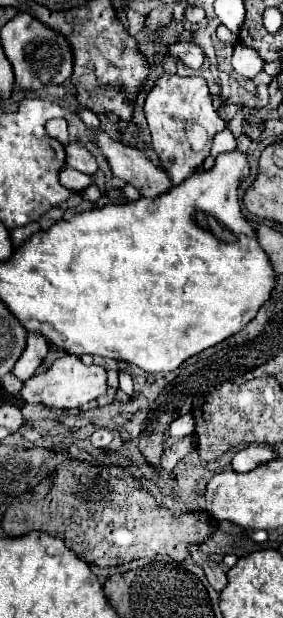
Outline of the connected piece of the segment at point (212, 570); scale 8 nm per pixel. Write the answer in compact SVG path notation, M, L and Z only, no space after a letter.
M193 547L193 549L191 549L191 557L193 557L193 561L205 571L205 577L209 579L209 583L211 583L217 591L221 591L221 589L227 585L227 575L225 575L223 567L221 567L219 563L215 563L207 553L203 553L199 547Z

